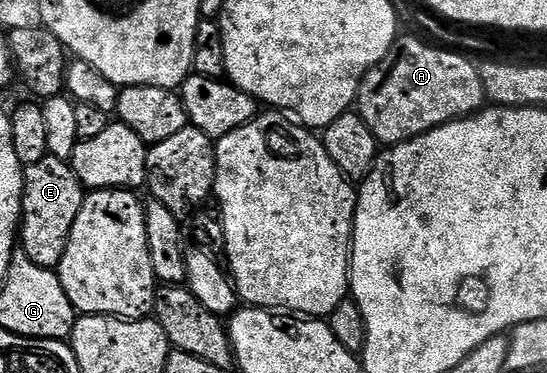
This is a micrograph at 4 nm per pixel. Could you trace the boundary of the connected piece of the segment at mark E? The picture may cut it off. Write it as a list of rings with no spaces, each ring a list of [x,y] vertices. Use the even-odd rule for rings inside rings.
[[[47,156],[36,164],[24,167],[24,195],[18,227],[18,246],[23,254],[34,260],[34,264],[47,270],[59,267],[66,252],[66,244],[70,240],[70,228],[74,228],[74,220],[78,220],[78,212],[82,212],[85,197],[86,187],[78,180],[78,176],[65,159]]]

